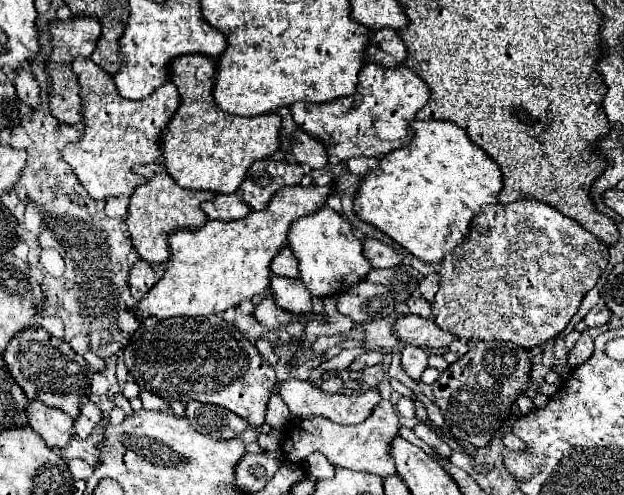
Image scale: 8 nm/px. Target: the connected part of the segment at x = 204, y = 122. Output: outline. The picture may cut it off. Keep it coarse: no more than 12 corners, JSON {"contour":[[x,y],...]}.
{"contour":[[214,60],[168,64],[180,106],[160,134],[178,186],[232,194],[280,148],[280,116],[212,98]]}

